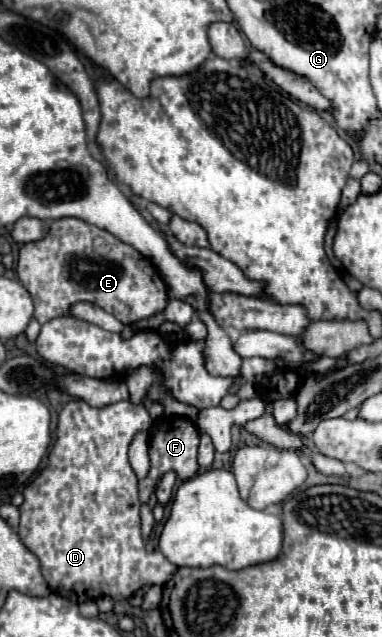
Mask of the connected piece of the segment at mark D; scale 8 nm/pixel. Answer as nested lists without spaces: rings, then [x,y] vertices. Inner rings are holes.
[[[75,399],[75,401],[69,401],[63,411],[59,413],[59,421],[57,421],[57,441],[49,453],[49,463],[47,467],[41,471],[41,475],[23,491],[23,505],[19,507],[21,511],[21,523],[19,523],[19,529],[17,529],[17,535],[21,539],[21,543],[33,553],[37,555],[39,563],[41,563],[41,573],[47,581],[47,585],[51,587],[53,593],[65,597],[65,599],[71,599],[73,603],[83,603],[87,599],[99,599],[103,595],[109,595],[115,599],[115,613],[119,615],[127,615],[131,605],[127,603],[127,597],[133,595],[139,587],[143,585],[163,585],[167,583],[167,579],[171,579],[171,575],[175,575],[177,571],[177,565],[173,565],[161,551],[151,551],[147,553],[145,551],[145,543],[143,543],[143,537],[141,537],[141,529],[139,529],[139,499],[137,499],[137,477],[133,473],[133,469],[129,471],[129,461],[127,461],[127,447],[133,439],[133,435],[137,431],[147,431],[151,427],[153,419],[151,415],[147,413],[145,405],[133,405],[131,401],[119,401],[119,403],[113,403],[113,405],[107,405],[107,407],[91,407],[87,405],[85,401],[81,399]]]

